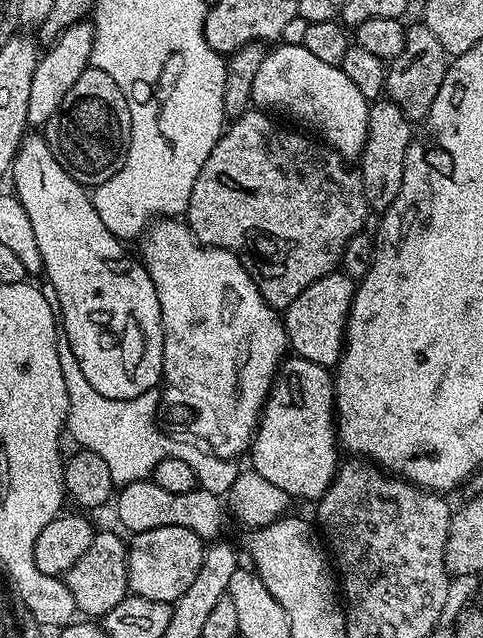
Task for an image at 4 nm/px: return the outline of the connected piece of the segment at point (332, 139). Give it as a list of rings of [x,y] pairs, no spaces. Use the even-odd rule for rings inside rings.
[[[279,43],[268,52],[253,79],[251,99],[260,110],[270,111],[275,115],[284,113],[285,116],[300,121],[304,125],[304,127],[302,126],[304,130],[312,129],[312,131],[307,131],[314,134],[322,144],[326,145],[328,149],[335,150],[344,159],[355,159],[362,154],[367,142],[371,105],[365,99],[365,95],[361,95],[361,91],[357,91],[357,86],[349,79],[349,75],[345,75],[343,68],[315,58],[311,52],[305,51],[303,44],[284,45]]]

